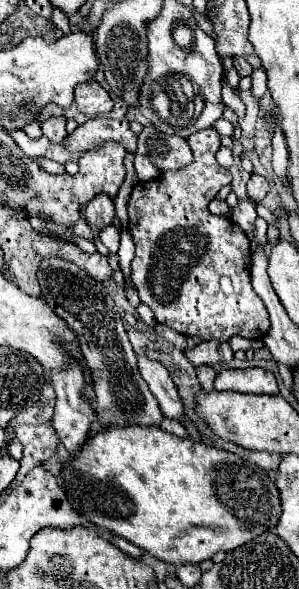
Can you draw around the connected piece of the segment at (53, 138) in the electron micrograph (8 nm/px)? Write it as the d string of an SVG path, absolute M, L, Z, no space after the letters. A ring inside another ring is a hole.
M52 118L52 120L44 120L40 124L42 134L52 142L52 144L60 144L68 132L66 132L66 118Z

